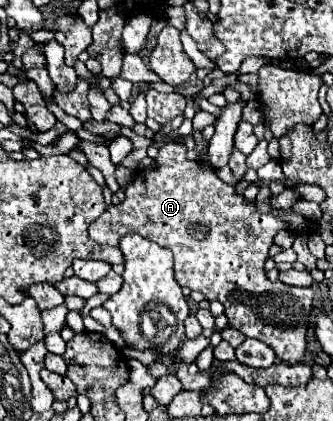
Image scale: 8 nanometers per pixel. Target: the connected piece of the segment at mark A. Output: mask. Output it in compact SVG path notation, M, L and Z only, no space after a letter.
M168 143L160 149L156 167L134 173L134 179L126 185L126 199L120 205L110 205L88 233L102 245L118 245L126 233L140 233L168 247L174 253L174 273L180 287L200 291L208 301L220 301L230 327L270 345L280 361L298 363L306 353L306 329L314 291L310 287L272 283L264 271L266 253L278 231L308 235L316 231L316 221L308 221L292 211L298 199L298 191L284 189L270 197L272 209L282 209L284 213L260 213L256 203L246 201L242 193L222 183L212 165L190 161L184 145Z

